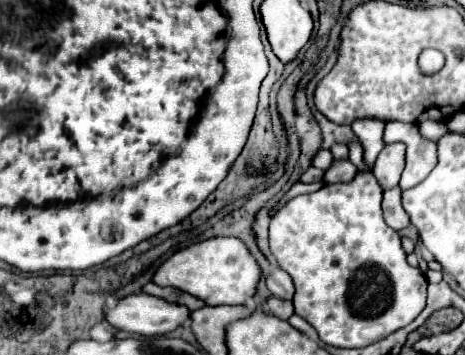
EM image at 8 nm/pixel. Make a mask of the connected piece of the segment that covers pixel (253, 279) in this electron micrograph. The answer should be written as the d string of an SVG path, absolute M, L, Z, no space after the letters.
M211 237L191 247L175 251L159 265L153 281L161 287L175 287L207 305L245 305L253 299L261 269L243 241L231 237Z

